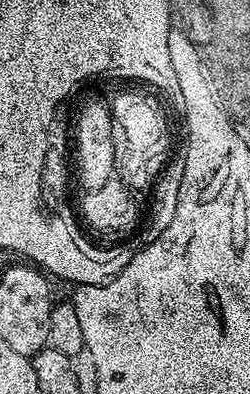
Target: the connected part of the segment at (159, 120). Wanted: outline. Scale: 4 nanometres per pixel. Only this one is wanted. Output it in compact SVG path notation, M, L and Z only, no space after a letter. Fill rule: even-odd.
M139 91L119 94L110 102L113 115L116 167L126 186L133 190L147 190L154 186L169 161L171 131L169 121L160 101Z

